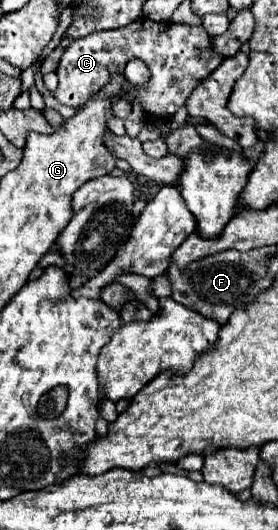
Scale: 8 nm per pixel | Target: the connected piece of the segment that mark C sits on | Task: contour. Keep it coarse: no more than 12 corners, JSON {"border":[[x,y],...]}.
{"border":[[143,17],[65,49],[51,95],[81,107],[141,59],[135,99],[171,117],[221,63],[203,27]]}

